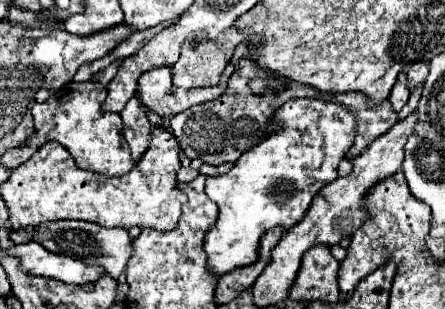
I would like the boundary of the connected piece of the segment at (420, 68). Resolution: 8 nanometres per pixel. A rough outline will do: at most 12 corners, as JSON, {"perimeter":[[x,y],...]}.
{"perimeter":[[417,62],[409,68],[409,88],[423,84],[429,72],[427,62]]}

